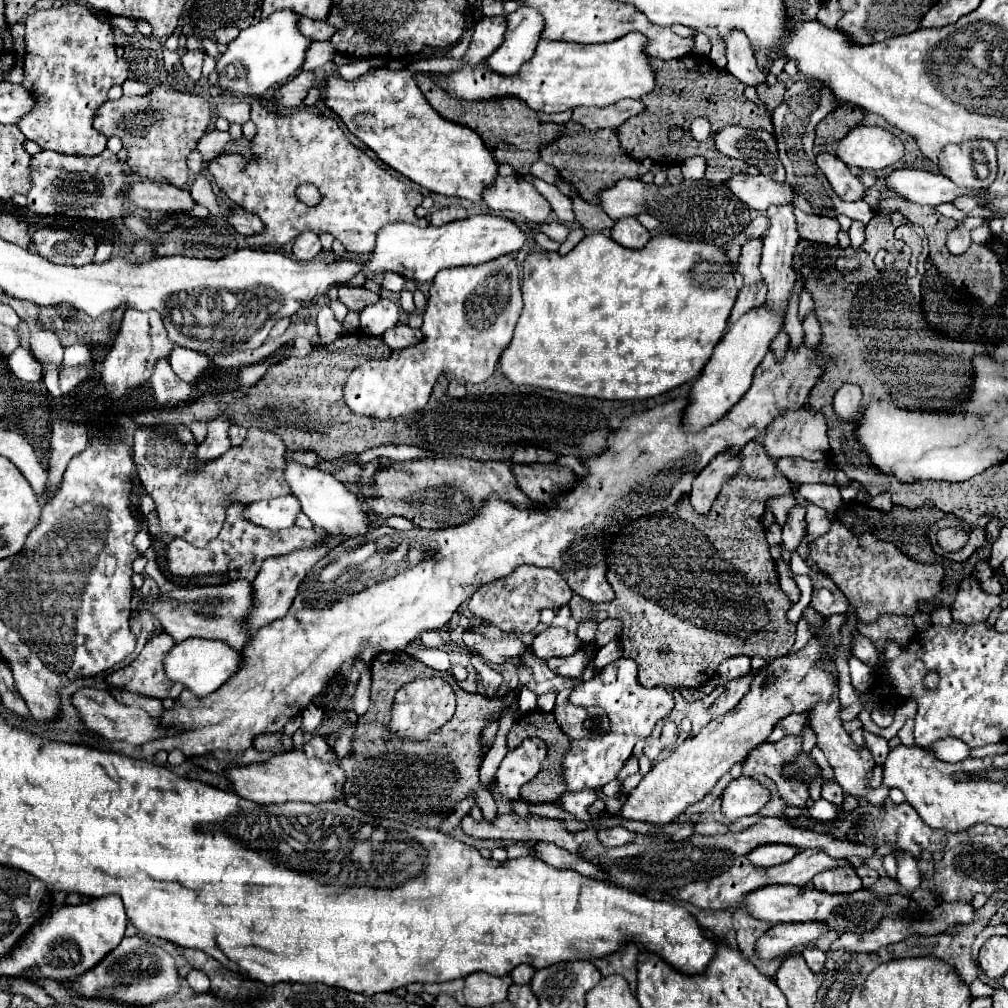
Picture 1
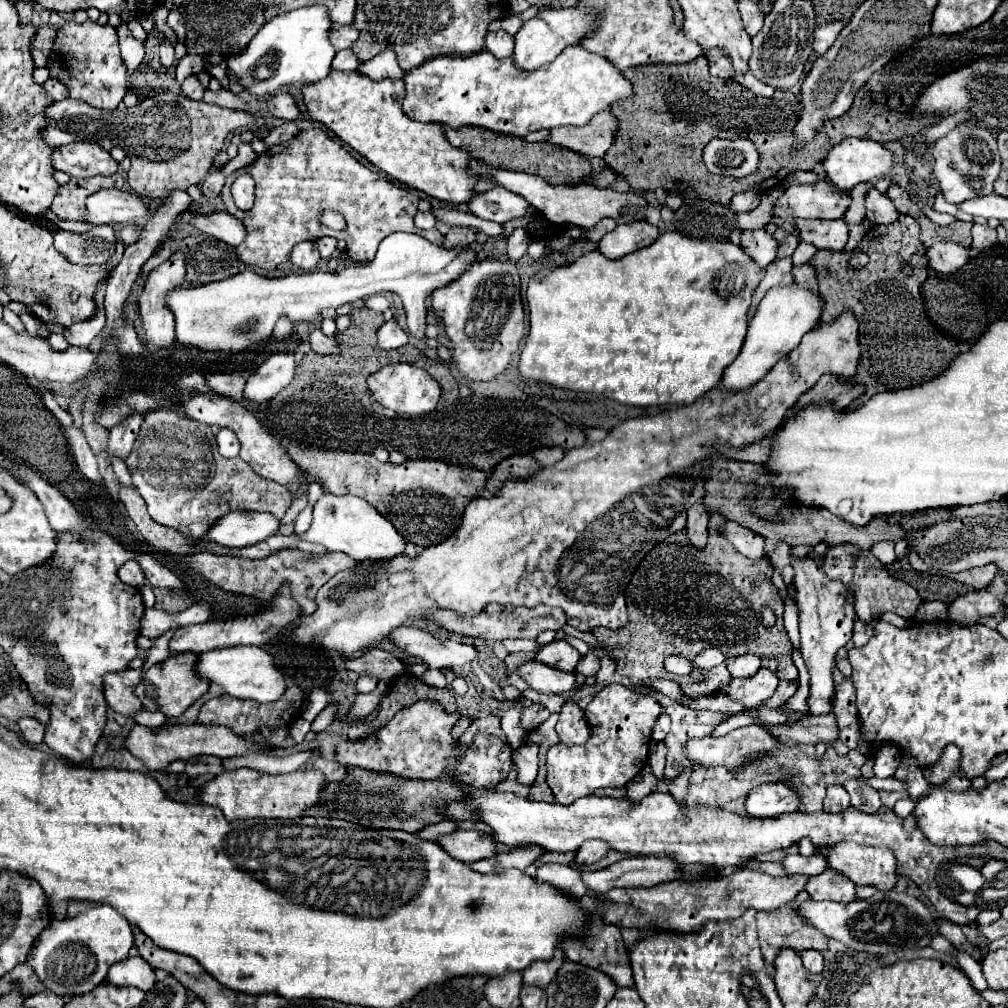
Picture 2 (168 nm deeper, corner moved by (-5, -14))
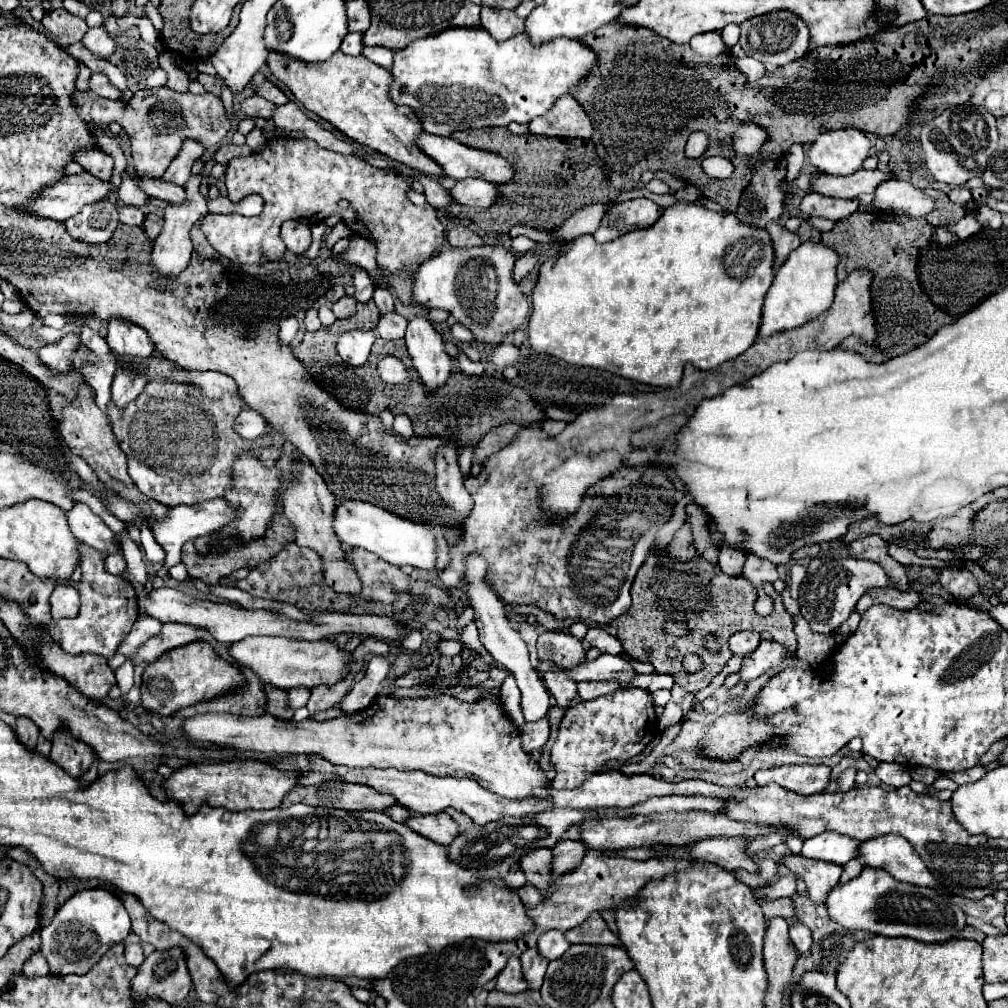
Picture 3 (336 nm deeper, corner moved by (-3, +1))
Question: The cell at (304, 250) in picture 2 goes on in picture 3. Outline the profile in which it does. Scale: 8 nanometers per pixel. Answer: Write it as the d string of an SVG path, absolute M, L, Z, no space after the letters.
M287 221L281 227L281 239L285 241L285 245L291 253L301 255L311 245L311 229L309 229L309 225L305 225L301 221Z

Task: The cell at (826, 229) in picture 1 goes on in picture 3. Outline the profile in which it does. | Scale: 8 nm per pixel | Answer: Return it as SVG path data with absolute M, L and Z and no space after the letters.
M817 191L807 193L801 201L801 215L803 217L825 217L831 221L841 221L849 217L853 211L857 211L859 199L837 199L837 197L825 197Z

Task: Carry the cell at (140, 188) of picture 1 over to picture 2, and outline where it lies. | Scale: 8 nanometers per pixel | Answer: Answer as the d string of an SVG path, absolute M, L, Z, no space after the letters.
M101 190L87 200L87 222L89 224L131 224L145 222L153 216L149 200L123 192L123 190Z

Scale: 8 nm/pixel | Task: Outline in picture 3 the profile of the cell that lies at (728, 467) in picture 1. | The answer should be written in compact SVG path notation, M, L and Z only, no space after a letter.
M687 521L673 537L673 541L667 547L667 555L671 561L689 561L695 557L693 547L693 535L691 535L691 523Z

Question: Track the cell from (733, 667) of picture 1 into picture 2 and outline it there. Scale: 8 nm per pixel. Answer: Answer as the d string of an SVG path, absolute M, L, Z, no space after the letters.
M745 654L745 656L727 660L727 670L731 678L751 678L757 674L759 668L761 668L761 660L753 654Z

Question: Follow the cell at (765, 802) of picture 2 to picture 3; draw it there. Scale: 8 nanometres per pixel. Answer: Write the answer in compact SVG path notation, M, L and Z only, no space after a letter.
M783 765L755 773L757 785L779 783L781 787L801 793L815 795L823 793L831 781L831 767L827 765Z

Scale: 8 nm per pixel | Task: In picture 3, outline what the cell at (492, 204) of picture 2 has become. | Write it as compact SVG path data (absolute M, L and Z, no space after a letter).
M467 177L457 181L455 187L449 189L453 201L469 207L483 207L487 209L497 199L497 185L489 181L481 181L475 177Z

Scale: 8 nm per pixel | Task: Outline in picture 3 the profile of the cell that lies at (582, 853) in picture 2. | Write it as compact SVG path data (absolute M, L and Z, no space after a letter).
M559 841L553 847L553 861L551 861L553 877L559 877L569 869L575 869L583 853L585 853L585 847L581 847L579 841Z

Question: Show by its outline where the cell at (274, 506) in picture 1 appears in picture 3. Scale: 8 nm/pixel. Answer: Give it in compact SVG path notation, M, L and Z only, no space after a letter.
M221 497L217 499L211 499L211 501L199 501L195 505L175 505L171 507L171 511L157 523L151 525L151 533L155 537L155 541L163 547L165 551L165 562L168 566L177 565L181 559L179 559L179 551L183 549L183 545L195 537L201 537L201 535L211 535L213 531L221 529L223 525L227 525L231 519L235 517L233 509L223 503Z

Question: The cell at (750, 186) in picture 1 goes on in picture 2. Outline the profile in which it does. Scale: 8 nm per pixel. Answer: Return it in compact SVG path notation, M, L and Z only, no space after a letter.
M825 182L789 186L773 206L773 218L781 220L839 220L849 206L847 192Z

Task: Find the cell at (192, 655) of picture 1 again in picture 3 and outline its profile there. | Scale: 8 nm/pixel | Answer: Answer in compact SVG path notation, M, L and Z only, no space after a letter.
M245 637L233 643L229 651L237 659L237 663L251 667L263 683L271 683L277 689L285 691L293 687L313 689L317 685L335 685L351 673L349 665L353 663L351 653L347 653L345 649L337 647L327 639L309 643L309 641L289 641L283 637Z

